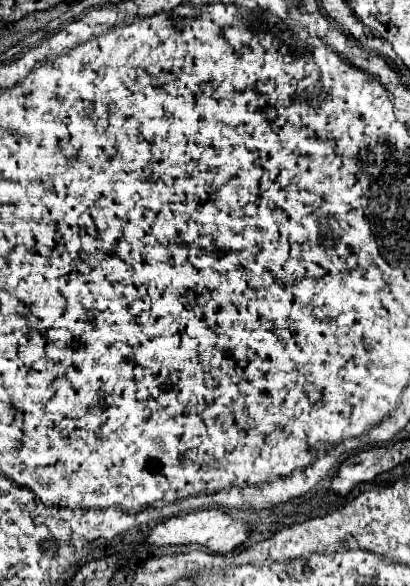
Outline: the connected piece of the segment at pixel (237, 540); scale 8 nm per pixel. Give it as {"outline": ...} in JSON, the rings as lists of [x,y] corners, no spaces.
{"outline":[[[200,510],[190,512],[184,516],[174,516],[164,522],[158,522],[154,530],[146,536],[146,546],[188,546],[188,544],[200,544],[208,548],[214,554],[226,554],[232,552],[236,546],[240,546],[248,538],[248,524],[242,520],[234,520],[222,510]]]}

